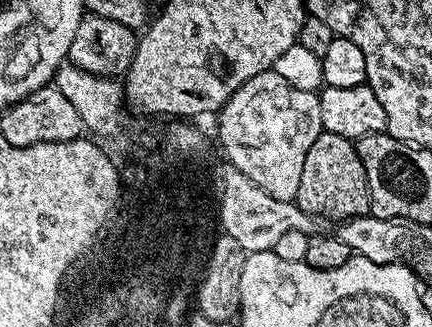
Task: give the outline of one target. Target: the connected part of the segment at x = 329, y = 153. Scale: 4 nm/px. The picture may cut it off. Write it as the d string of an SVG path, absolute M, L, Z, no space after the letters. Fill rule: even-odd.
M323 131L315 143L311 143L311 151L307 151L307 159L303 159L303 175L299 179L295 204L304 213L322 213L325 217L334 217L337 223L350 217L363 217L370 212L367 175L363 171L356 144L350 138Z

